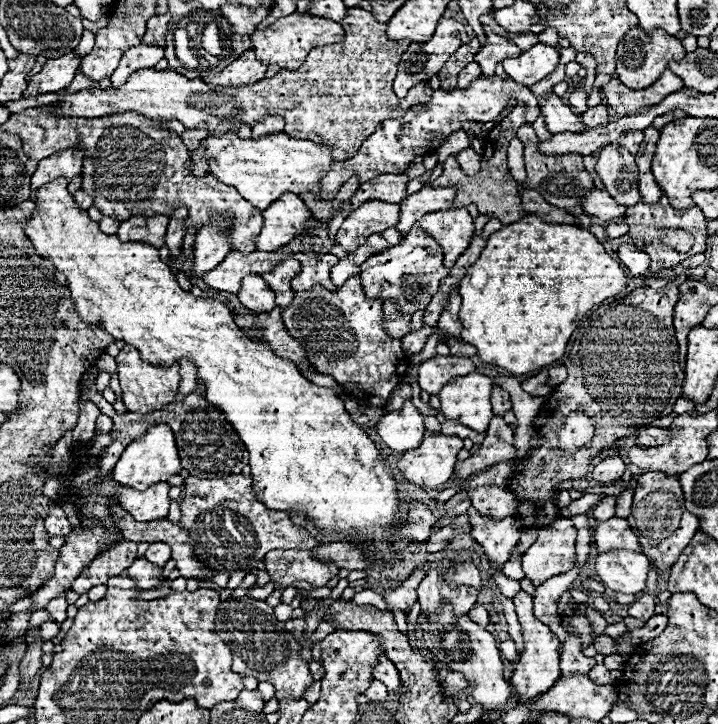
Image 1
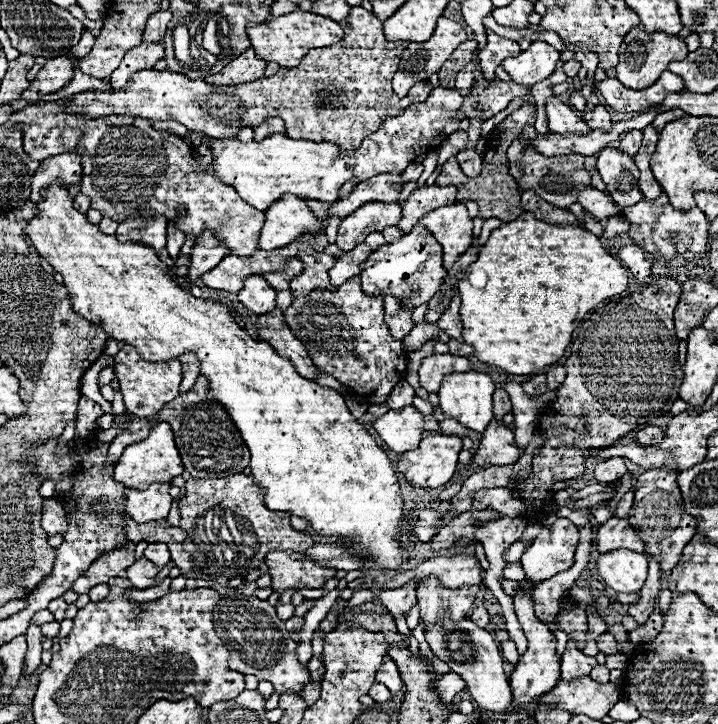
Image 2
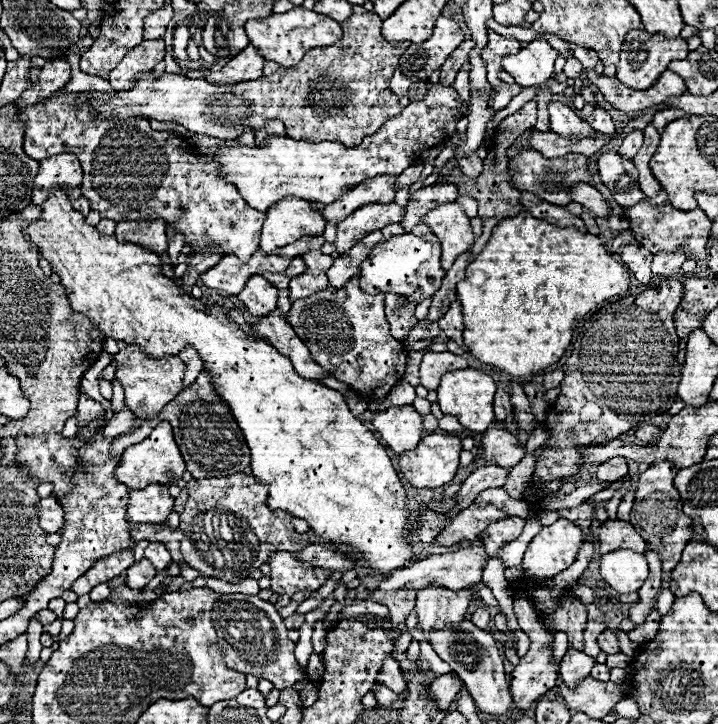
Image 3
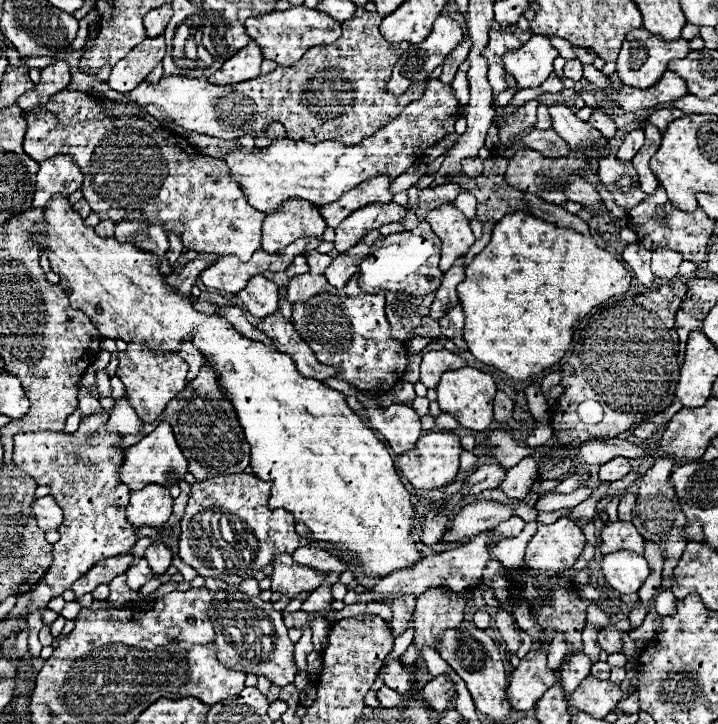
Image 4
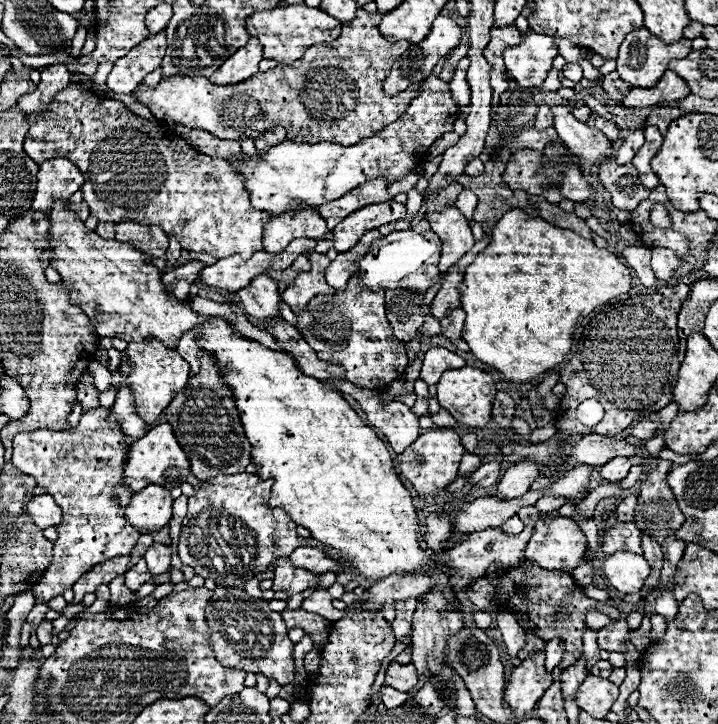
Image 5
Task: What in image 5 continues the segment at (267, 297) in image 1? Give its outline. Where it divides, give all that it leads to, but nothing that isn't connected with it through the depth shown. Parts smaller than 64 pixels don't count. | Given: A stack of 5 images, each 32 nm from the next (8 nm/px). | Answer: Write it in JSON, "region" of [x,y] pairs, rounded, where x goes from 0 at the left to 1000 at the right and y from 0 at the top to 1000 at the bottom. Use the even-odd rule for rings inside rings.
{"region":[[[368,378],[357,381],[340,401],[331,401],[331,409],[337,414],[343,434],[348,436],[379,439],[387,434],[387,420],[390,420],[387,392]]]}

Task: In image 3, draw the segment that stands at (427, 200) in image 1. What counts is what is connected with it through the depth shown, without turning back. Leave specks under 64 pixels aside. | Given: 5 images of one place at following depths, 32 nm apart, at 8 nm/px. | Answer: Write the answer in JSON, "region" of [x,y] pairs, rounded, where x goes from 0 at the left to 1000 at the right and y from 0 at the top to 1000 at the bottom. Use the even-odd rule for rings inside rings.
{"region":[[[604,254],[604,257],[593,257],[585,260],[577,271],[571,271],[568,282],[563,285],[563,301],[557,307],[557,312],[564,320],[574,319],[574,315],[586,305],[593,293],[618,282],[618,279],[632,279],[638,273],[638,260],[632,254]]]}

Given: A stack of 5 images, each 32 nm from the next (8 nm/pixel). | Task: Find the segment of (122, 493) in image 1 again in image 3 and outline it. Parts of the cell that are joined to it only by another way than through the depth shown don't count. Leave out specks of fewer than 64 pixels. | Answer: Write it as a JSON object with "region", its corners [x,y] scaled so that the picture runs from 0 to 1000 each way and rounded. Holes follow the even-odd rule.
{"region":[[[234,671],[178,677],[178,688],[178,718],[189,724],[226,724],[242,699],[242,688],[234,682]]]}

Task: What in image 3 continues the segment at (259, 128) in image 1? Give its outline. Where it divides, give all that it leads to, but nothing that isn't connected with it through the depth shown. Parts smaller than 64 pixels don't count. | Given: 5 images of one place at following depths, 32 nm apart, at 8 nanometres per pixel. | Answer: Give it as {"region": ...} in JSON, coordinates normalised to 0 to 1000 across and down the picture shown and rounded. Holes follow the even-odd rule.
{"region":[[[376,166],[362,180],[357,180],[357,199],[368,199],[368,191],[376,191],[379,185],[396,185],[393,166]]]}

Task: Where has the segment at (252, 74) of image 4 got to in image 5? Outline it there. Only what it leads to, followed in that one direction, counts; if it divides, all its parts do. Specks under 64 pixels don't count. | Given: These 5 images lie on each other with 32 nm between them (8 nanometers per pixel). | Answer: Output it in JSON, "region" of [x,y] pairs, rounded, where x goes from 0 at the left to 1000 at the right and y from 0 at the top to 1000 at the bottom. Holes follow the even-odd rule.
{"region":[[[348,52],[323,80],[318,80],[295,105],[295,116],[329,116],[359,102],[359,88],[365,83],[365,69],[357,52]]]}

